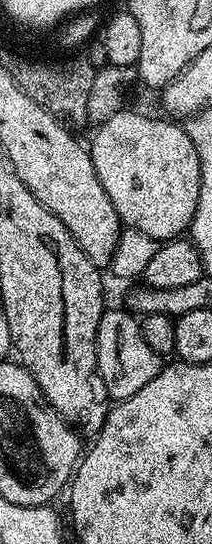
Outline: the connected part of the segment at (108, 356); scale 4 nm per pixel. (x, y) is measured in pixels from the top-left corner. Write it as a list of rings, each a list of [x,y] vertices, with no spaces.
[[[103,310],[96,337],[96,353],[98,354],[98,372],[104,381],[104,389],[111,400],[121,401],[132,397],[132,393],[140,393],[152,377],[161,373],[164,366],[163,356],[152,353],[151,347],[144,341],[144,333],[140,333],[140,322],[129,310]]]

